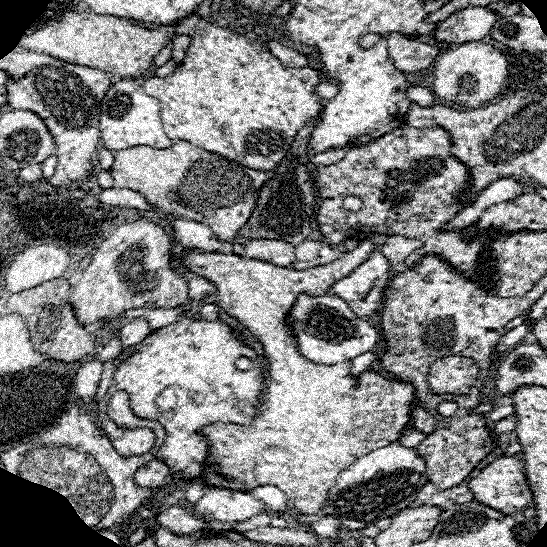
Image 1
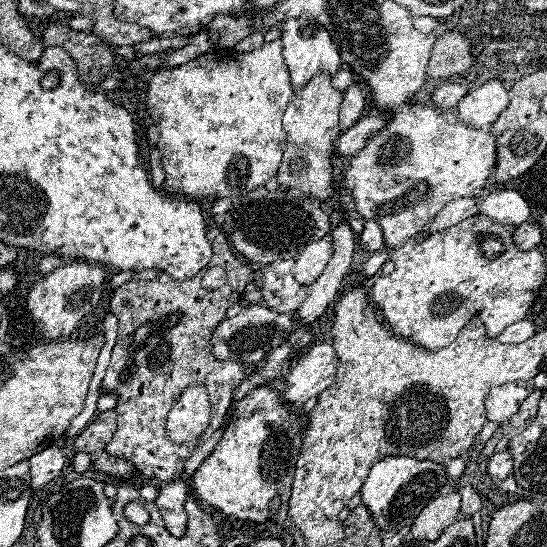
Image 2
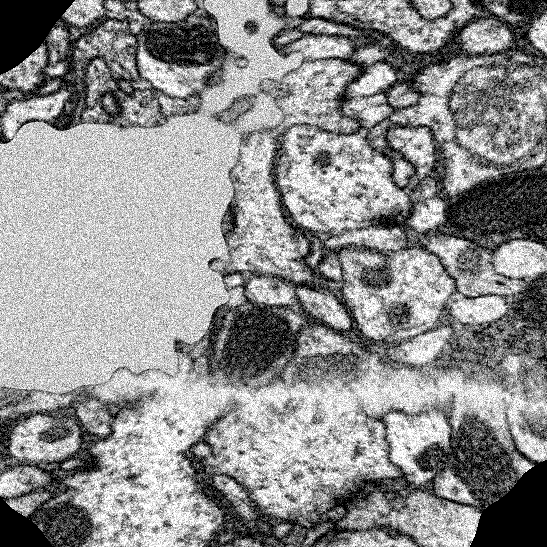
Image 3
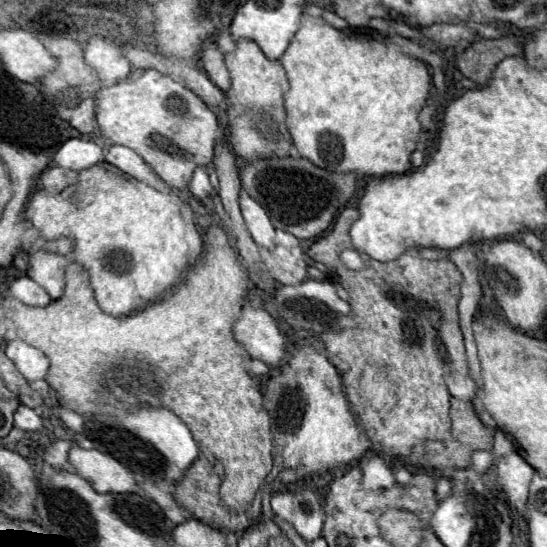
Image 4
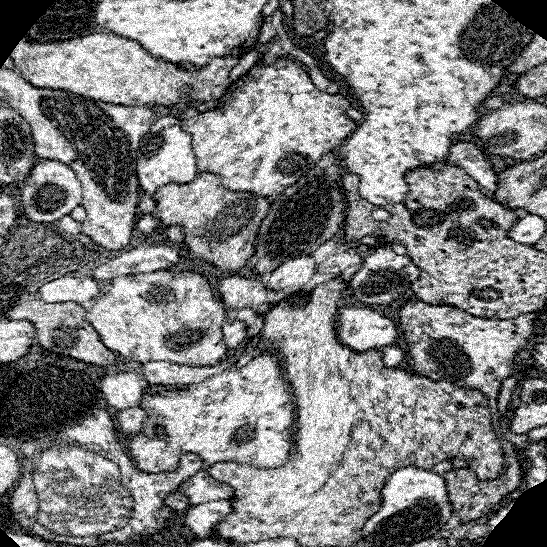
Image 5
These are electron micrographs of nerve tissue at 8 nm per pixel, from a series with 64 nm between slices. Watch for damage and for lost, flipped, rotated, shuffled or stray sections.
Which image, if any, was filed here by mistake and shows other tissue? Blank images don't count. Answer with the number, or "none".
none

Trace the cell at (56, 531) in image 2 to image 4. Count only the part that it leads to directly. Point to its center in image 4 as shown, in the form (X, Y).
(477, 526)

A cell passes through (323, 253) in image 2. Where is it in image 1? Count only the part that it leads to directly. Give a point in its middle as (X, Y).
(282, 253)

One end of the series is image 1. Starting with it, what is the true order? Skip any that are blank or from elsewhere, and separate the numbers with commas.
1, 3, 5, 4, 2

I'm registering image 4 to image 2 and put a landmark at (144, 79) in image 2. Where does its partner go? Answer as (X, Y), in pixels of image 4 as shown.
(433, 74)

